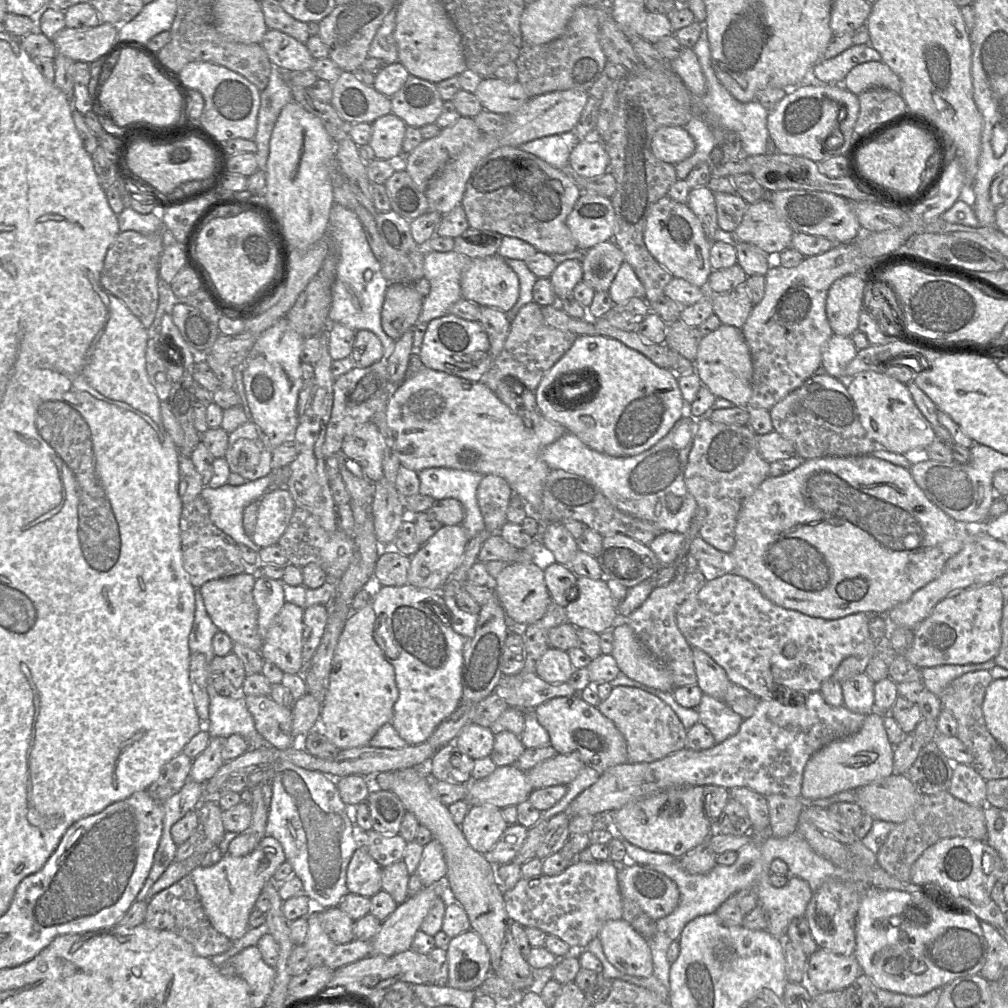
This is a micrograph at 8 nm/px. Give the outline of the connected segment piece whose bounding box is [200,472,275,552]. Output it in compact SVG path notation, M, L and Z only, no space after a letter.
M274 472L240 486L224 484L219 488L205 486L200 495L209 506L211 521L229 535L236 543L246 545L255 552L261 547L252 541L243 527L243 511L252 502L261 497L274 486Z

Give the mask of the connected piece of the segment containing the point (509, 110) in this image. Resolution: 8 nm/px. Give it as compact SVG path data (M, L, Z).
M494 77L483 78L474 94L484 110L503 115L512 115L529 99L518 80L509 83Z

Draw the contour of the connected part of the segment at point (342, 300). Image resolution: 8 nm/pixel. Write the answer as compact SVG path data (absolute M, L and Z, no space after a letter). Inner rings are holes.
M334 202L330 210L328 235L332 246L338 251L339 258L336 279L332 285L332 305L329 311L329 323L340 323L354 331L369 330L380 339L386 353L392 351L395 340L384 332L381 325L381 312L385 293L390 284L382 274L380 262L371 250L357 215ZM366 270L373 272L373 277L370 281L364 279Z

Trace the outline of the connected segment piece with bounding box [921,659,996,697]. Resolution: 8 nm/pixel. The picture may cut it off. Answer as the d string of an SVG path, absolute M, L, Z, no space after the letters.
M994 659L981 664L968 665L942 665L921 669L922 682L926 690L941 695L943 690L956 678L961 675L978 670L990 671L995 665Z

